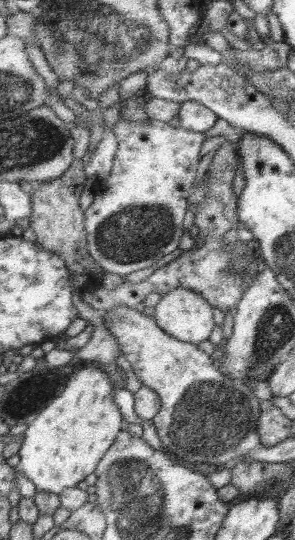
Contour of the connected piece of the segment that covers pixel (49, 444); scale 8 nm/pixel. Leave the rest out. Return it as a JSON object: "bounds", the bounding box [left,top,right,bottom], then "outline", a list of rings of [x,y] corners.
{"bounds":[16,364,123,496],"outline":[[[94,364],[79,368],[70,374],[69,380],[59,396],[47,404],[45,410],[41,410],[41,414],[32,420],[24,430],[25,438],[18,452],[20,462],[16,466],[16,470],[24,474],[29,481],[34,482],[38,491],[58,496],[64,488],[76,487],[80,481],[94,472],[101,457],[122,431],[121,421],[123,418],[119,407],[113,400],[113,388],[114,383],[109,375],[95,367]]]}

